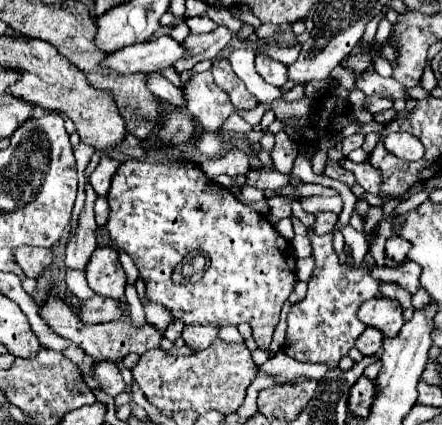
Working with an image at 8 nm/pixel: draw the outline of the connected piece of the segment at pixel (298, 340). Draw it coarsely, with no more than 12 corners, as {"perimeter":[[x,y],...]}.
{"perimeter":[[309,230],[315,270],[287,314],[285,352],[337,368],[379,294]]}

